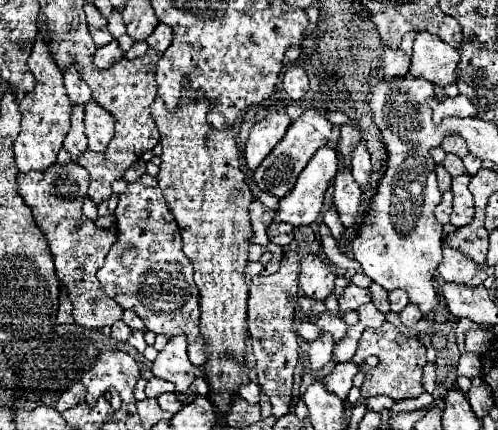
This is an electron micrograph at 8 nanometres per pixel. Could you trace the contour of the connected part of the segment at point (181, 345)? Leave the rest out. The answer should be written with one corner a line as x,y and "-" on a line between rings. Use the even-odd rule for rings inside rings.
174,336
152,364
154,376
174,382
176,392
186,392
194,382
194,364
188,358
186,336

